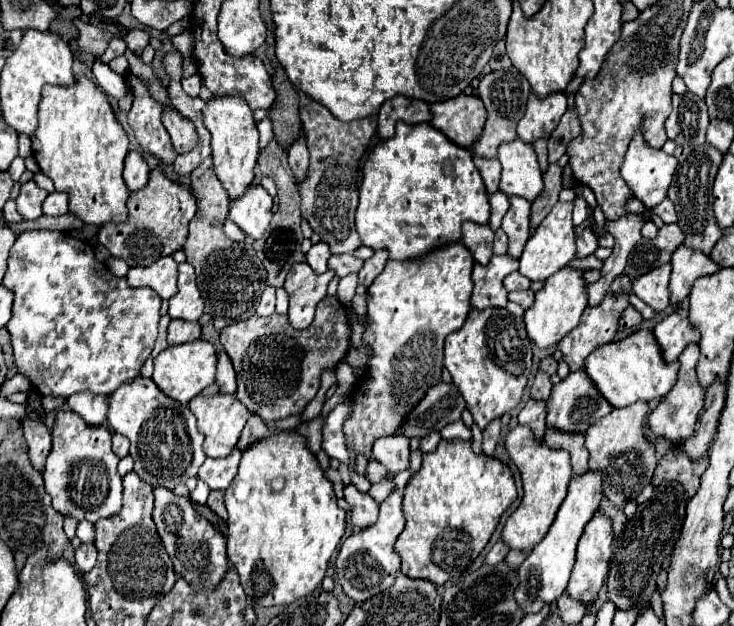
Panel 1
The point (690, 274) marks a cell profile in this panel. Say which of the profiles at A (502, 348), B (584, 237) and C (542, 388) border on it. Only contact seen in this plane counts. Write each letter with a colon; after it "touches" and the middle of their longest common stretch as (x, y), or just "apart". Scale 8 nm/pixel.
A: apart
B: apart
C: apart

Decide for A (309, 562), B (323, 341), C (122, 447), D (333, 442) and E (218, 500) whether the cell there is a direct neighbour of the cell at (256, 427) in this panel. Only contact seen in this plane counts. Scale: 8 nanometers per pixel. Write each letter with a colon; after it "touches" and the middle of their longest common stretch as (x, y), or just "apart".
A: touches (257, 441)
B: touches (260, 418)
C: apart
D: apart
E: apart

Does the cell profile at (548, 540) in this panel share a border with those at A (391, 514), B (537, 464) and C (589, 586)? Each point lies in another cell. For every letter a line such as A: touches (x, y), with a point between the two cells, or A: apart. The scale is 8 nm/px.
A: apart
B: touches (556, 513)
C: touches (575, 549)

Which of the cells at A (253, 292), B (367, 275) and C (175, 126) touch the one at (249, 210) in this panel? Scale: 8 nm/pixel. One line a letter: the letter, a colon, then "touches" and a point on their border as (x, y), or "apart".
A: touches (228, 209)
B: apart
C: apart

